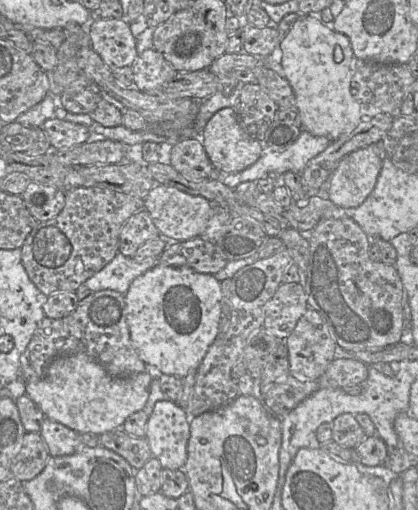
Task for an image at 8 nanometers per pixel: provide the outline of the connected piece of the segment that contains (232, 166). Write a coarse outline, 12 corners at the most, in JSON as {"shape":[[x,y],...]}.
{"shape":[[223,108],[200,139],[213,167],[241,172],[255,164],[261,142]]}

